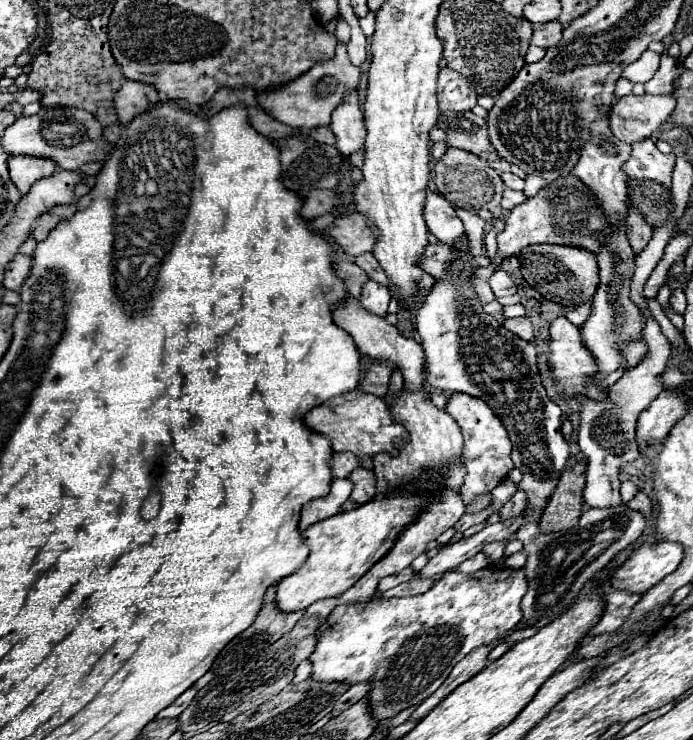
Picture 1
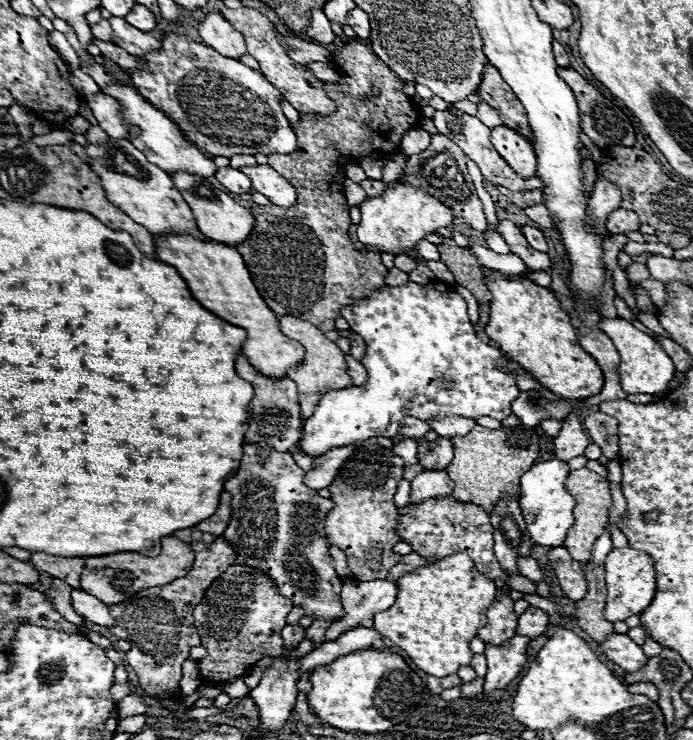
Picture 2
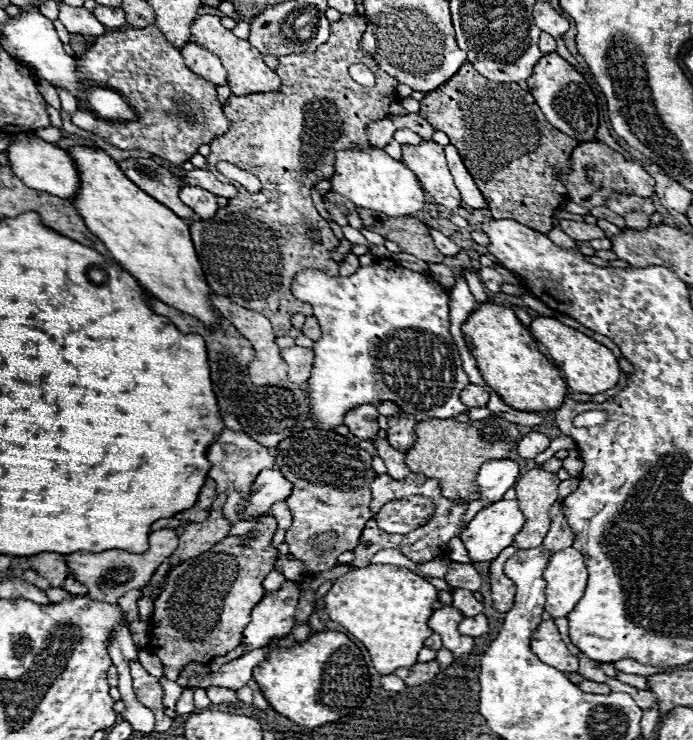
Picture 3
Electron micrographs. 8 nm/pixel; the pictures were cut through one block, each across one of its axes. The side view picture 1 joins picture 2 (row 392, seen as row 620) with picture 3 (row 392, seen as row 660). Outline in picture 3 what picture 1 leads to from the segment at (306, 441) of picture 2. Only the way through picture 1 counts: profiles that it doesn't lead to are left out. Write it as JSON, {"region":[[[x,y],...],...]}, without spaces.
{"region":[[[380,258],[376,260],[374,266],[360,266],[352,276],[328,276],[320,270],[312,270],[312,268],[306,268],[306,270],[300,270],[294,278],[292,278],[292,294],[298,298],[298,300],[304,300],[312,306],[314,310],[314,316],[318,318],[318,324],[320,324],[320,330],[322,330],[322,336],[318,340],[314,340],[314,366],[312,366],[312,374],[310,374],[310,404],[312,404],[312,416],[316,418],[318,426],[320,428],[334,428],[334,426],[342,426],[342,418],[344,414],[358,406],[358,404],[378,404],[380,400],[390,400],[394,404],[398,404],[398,408],[406,414],[422,414],[422,416],[428,416],[428,418],[438,418],[438,420],[446,420],[446,418],[454,418],[462,412],[468,412],[468,408],[460,402],[458,394],[460,390],[468,384],[468,376],[464,374],[462,370],[462,362],[460,362],[460,354],[458,354],[458,348],[448,332],[448,296],[446,296],[446,290],[434,282],[430,276],[426,274],[420,274],[420,272],[412,272],[404,266],[398,266],[396,262],[392,262],[390,258]]]}

